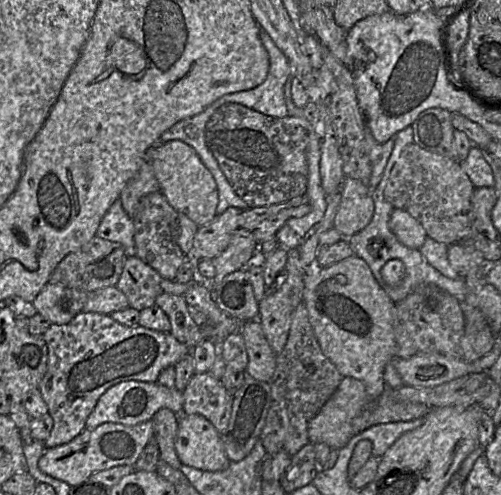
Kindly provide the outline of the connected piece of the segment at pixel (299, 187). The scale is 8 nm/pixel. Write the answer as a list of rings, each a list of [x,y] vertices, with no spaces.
[[[226,103],[206,123],[205,141],[234,192],[249,208],[254,208],[306,194],[306,147],[310,132],[304,118],[289,115],[276,118],[238,103]]]

